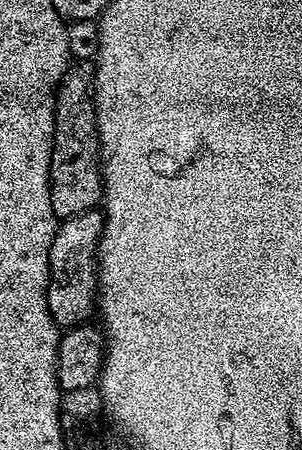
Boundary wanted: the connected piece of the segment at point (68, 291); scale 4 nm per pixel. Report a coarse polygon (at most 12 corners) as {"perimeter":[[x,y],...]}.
{"perimeter":[[101,211],[61,221],[46,301],[55,324],[96,308]]}

